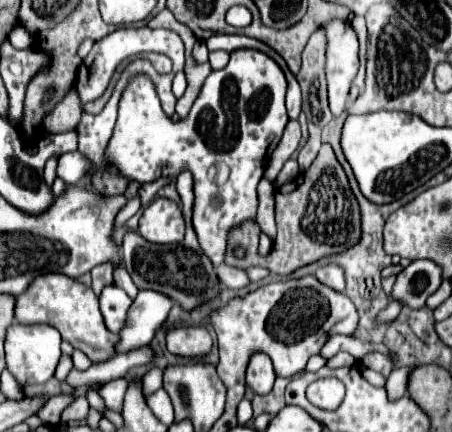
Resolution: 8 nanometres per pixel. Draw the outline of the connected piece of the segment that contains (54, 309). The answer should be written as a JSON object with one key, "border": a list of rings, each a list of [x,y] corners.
{"border":[[[44,273],[44,277],[36,277],[36,281],[32,281],[32,285],[28,285],[20,297],[16,297],[16,321],[24,325],[48,323],[56,327],[62,339],[84,351],[92,363],[100,363],[112,357],[112,345],[118,341],[118,335],[110,333],[102,321],[98,297],[94,291],[78,279],[64,277],[64,273]]]}

